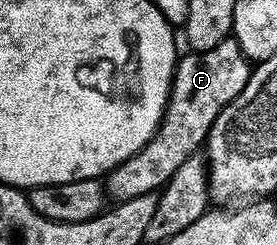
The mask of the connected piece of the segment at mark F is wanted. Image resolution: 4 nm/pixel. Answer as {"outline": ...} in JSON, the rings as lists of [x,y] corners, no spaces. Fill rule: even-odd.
{"outline":[[[234,38],[217,42],[213,50],[188,51],[186,55],[180,55],[175,65],[175,77],[171,80],[171,95],[167,97],[167,108],[163,111],[163,121],[159,123],[159,129],[155,131],[153,138],[145,147],[137,154],[133,154],[133,158],[129,158],[121,166],[114,168],[106,177],[105,187],[116,201],[137,198],[141,194],[149,194],[162,189],[167,180],[173,178],[177,166],[181,166],[185,163],[185,158],[196,155],[206,145],[207,135],[217,114],[225,110],[225,106],[229,106],[229,102],[233,102],[233,98],[241,94],[241,90],[245,90],[245,82],[249,82],[253,71],[252,61],[243,55],[241,46]]]}

